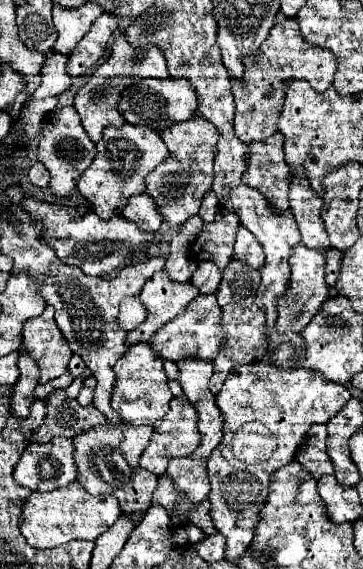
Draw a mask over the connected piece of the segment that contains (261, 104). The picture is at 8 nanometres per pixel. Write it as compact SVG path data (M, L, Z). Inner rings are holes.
M286 18L278 22L260 50L254 56L244 58L244 76L242 82L232 82L232 94L236 104L234 132L242 142L258 142L274 132L278 132L278 114L284 104L284 82L286 80L306 80L314 84L316 92L326 92L334 82L336 58L324 48L312 48L312 44L304 44L296 18Z

